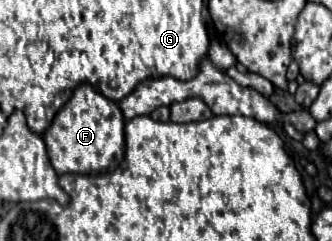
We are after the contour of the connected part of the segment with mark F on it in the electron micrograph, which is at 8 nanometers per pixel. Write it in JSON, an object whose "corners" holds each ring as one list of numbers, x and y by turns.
{"corners":[[83,83,75,89,73,97,55,115,51,127,43,133,51,165,57,175,63,173,101,173,113,171,125,157,125,117,119,105,91,85]]}

